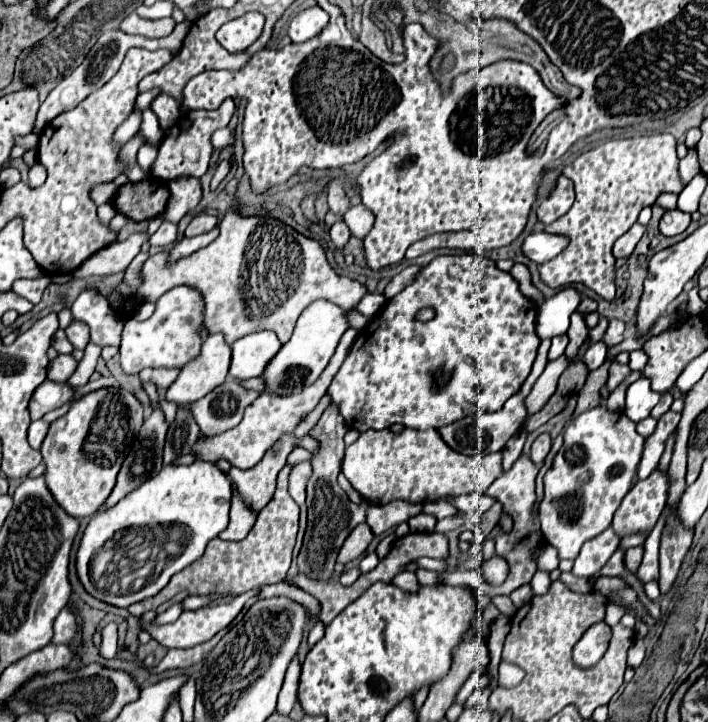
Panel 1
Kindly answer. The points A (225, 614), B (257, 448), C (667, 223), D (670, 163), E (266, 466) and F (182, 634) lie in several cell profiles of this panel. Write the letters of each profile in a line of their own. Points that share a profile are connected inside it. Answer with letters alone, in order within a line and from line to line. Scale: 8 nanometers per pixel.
A F
B
C
D
E

